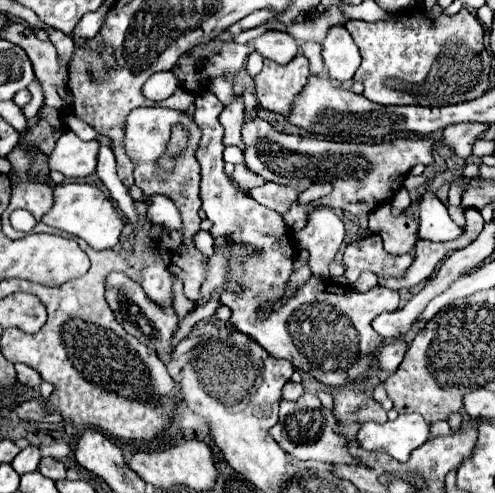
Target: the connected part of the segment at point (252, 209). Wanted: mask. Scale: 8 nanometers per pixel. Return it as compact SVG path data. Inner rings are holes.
M210 90L196 92L194 96L194 120L202 128L202 140L196 150L196 158L202 166L200 200L202 210L214 222L214 228L210 232L218 246L242 242L260 248L258 254L252 254L242 264L232 264L228 272L228 278L238 282L244 290L242 296L236 296L228 290L220 294L222 304L226 304L232 310L230 324L242 334L254 338L260 346L266 348L270 356L290 360L294 368L312 374L318 382L322 382L328 388L342 388L344 384L362 380L370 370L376 352L384 344L384 338L376 334L370 324L378 314L398 310L398 292L378 286L370 292L360 294L350 286L310 278L284 308L272 312L268 318L260 318L258 312L266 308L266 300L270 296L268 278L290 278L290 274L294 272L292 262L298 248L292 232L284 228L284 220L280 220L280 214L260 206L254 198L250 198L226 176L222 160L224 128L218 120L220 112L224 110L222 102ZM312 304L318 304L318 310L300 310L302 306Z

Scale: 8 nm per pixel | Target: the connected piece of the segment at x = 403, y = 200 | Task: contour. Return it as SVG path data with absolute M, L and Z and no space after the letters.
M400 188L400 192L396 192L396 196L392 196L390 200L392 206L400 208L400 210L406 210L410 206L410 196L408 196L408 190L406 188Z

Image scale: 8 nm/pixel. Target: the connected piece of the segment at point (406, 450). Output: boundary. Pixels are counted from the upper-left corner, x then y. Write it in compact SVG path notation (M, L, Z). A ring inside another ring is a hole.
M400 414L386 424L364 422L356 440L366 450L384 448L398 462L406 462L412 450L430 440L430 422L420 414Z

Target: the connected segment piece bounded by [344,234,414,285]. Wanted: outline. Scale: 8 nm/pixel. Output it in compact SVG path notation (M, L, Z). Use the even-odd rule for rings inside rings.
M370 234L346 246L344 276L349 285L352 285L365 270L384 276L384 278L396 278L396 276L404 276L412 262L414 262L412 254L392 256L382 248L380 234Z

